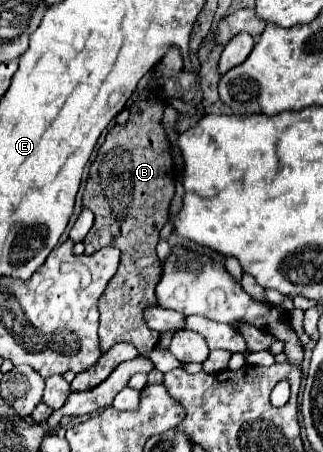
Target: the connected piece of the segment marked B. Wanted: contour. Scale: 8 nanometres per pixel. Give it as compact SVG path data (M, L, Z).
M150 97L146 99L136 99L130 105L130 119L126 125L114 125L108 135L104 145L98 149L96 159L90 165L86 189L84 189L84 207L88 207L94 213L94 227L84 239L86 255L92 255L94 251L102 247L118 247L122 251L120 267L114 279L106 287L106 295L100 299L100 347L106 353L112 345L126 341L132 343L140 355L150 353L160 339L158 331L152 331L146 321L144 321L144 309L150 305L158 305L154 289L160 281L162 267L156 257L156 245L158 245L158 235L164 223L168 221L168 209L174 197L174 167L172 167L172 157L170 157L170 143L166 129L162 125L162 115L164 115L164 101Z

